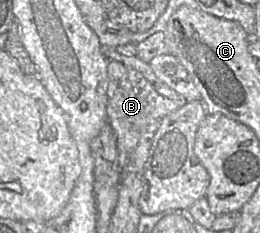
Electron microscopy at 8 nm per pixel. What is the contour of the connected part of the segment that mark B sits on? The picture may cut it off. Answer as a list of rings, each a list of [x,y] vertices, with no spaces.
[[[108,61],[107,74],[107,122],[117,138],[120,171],[142,175],[154,135],[162,119],[177,110],[179,103],[160,95],[140,72],[118,61]]]

